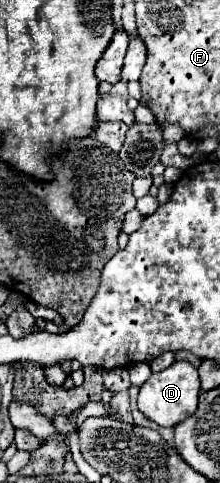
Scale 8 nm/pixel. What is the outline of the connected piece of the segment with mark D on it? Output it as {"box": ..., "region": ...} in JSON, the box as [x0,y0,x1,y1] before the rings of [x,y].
{"box":[137,361,199,427],"region":[[[175,361],[171,367],[153,373],[141,387],[139,387],[139,399],[137,407],[139,411],[155,421],[161,427],[175,427],[183,419],[195,413],[197,409],[197,397],[199,397],[199,375],[197,369],[189,361]]]}

